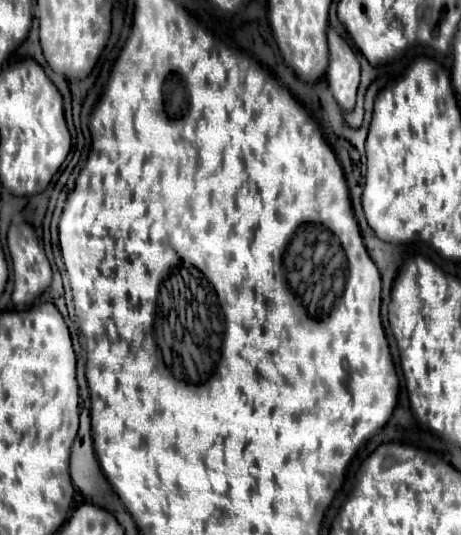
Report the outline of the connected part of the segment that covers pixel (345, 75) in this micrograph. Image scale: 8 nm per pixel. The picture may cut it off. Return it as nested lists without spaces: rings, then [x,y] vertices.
[[[327,32],[329,38],[329,68],[327,84],[345,112],[355,108],[357,88],[359,88],[359,62],[351,46],[335,32]]]

